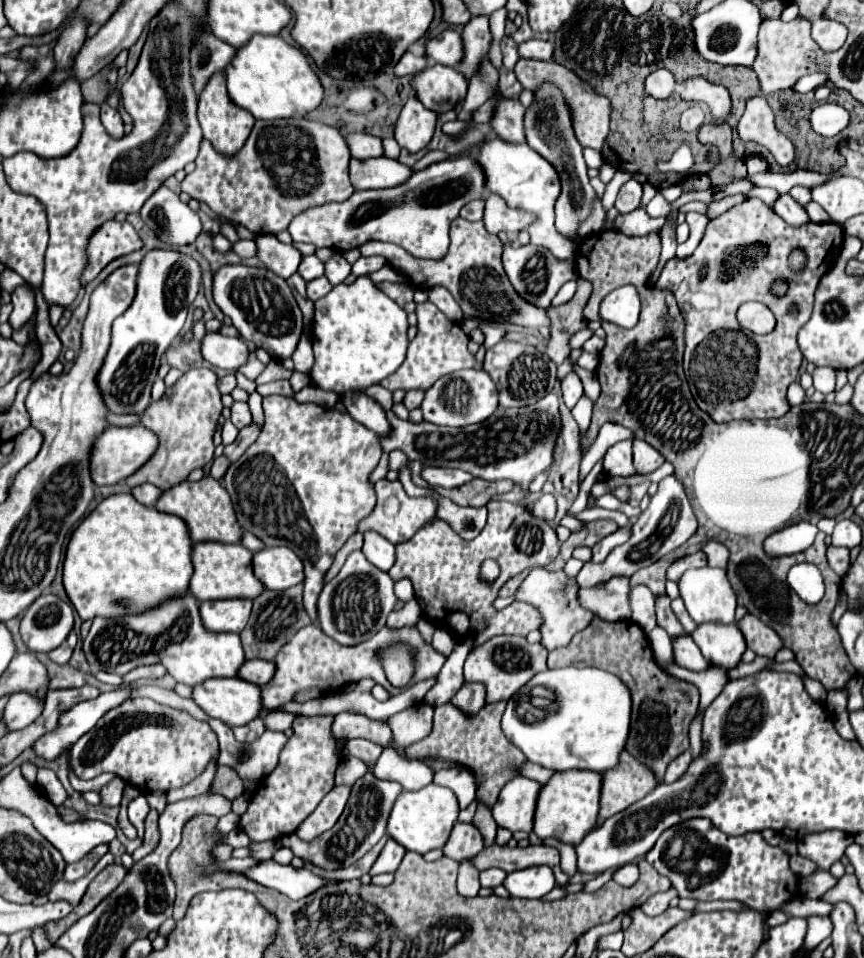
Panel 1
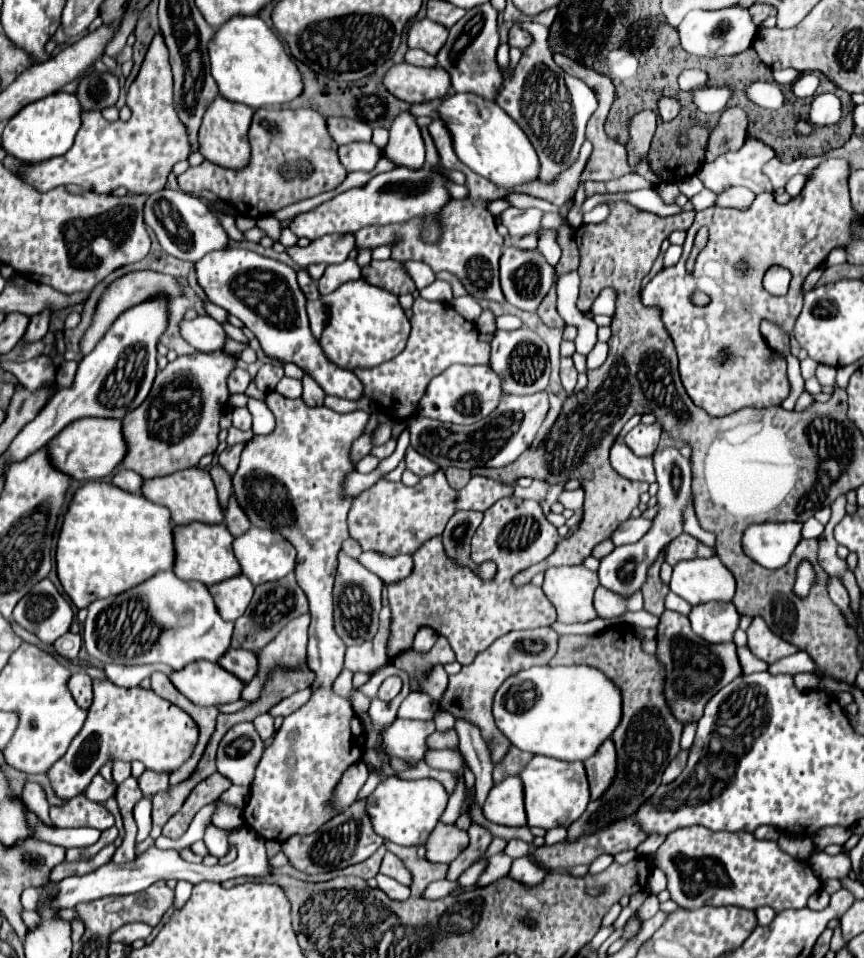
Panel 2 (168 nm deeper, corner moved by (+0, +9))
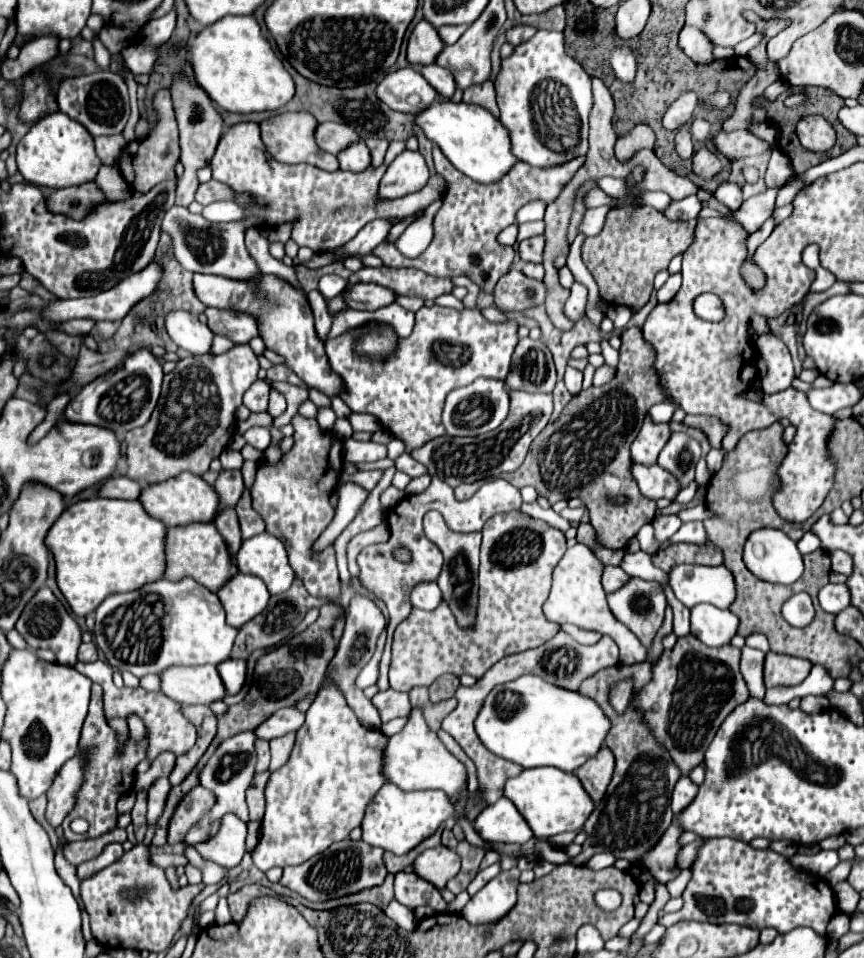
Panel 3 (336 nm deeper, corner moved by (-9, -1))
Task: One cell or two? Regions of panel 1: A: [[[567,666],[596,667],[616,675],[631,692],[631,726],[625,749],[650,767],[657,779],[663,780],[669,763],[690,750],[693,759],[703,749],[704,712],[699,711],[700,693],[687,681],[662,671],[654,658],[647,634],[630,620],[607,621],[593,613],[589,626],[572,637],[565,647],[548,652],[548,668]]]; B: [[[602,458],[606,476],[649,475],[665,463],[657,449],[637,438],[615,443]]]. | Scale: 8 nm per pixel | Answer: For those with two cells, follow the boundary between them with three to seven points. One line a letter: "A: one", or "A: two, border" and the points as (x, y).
A: two, border (698, 710), (692, 716), (687, 727), (690, 749)
B: two, border (632, 440), (631, 462), (636, 473)

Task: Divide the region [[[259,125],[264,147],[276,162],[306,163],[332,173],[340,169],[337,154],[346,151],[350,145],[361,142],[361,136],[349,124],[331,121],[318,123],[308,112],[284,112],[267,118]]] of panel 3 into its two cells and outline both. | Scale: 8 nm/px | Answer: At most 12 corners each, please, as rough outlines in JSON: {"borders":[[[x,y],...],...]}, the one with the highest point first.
{"borders":[[[284,112],[260,125],[269,156],[283,164],[339,170],[316,141],[318,120]],[[318,123],[321,150],[337,155],[361,136],[349,124]]]}

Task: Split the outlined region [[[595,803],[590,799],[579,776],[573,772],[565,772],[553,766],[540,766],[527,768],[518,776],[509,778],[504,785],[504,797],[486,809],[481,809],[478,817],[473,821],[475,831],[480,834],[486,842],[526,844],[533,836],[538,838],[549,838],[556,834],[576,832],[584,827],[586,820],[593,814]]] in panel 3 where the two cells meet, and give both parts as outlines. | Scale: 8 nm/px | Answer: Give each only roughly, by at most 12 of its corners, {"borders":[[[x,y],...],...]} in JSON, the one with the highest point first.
{"borders":[[[527,768],[504,785],[538,838],[580,830],[596,805],[579,776]],[[502,797],[473,821],[486,842],[526,844],[533,836],[516,805]]]}

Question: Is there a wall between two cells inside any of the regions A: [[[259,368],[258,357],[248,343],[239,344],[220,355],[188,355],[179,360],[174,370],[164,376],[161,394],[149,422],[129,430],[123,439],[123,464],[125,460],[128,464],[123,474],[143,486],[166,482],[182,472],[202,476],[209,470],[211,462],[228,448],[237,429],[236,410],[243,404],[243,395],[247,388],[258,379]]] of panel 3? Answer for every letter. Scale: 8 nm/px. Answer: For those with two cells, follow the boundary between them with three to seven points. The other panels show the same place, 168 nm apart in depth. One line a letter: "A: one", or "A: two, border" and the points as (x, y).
A: one

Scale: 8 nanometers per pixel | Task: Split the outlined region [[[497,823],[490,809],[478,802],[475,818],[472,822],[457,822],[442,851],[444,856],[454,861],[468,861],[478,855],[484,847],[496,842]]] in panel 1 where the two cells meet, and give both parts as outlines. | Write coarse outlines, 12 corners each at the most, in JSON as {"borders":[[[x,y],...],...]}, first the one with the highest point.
{"borders":[[[483,802],[472,823],[480,829],[485,846],[496,842],[498,826]],[[457,822],[442,851],[468,861],[485,846],[472,822]]]}

